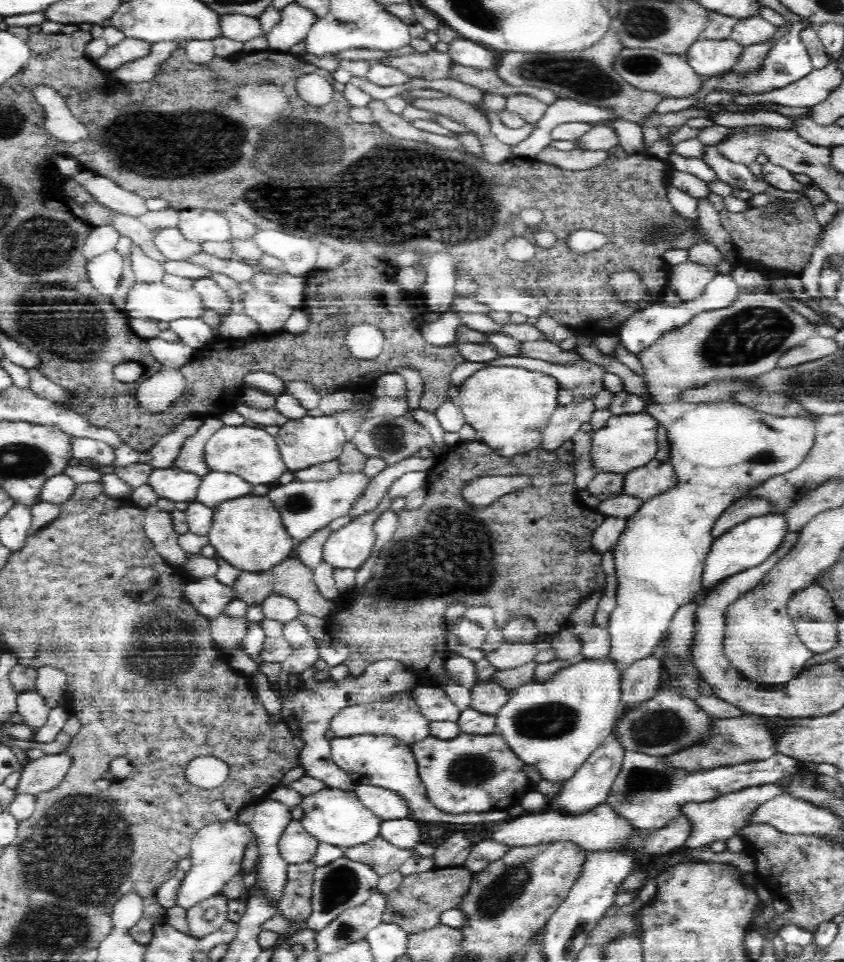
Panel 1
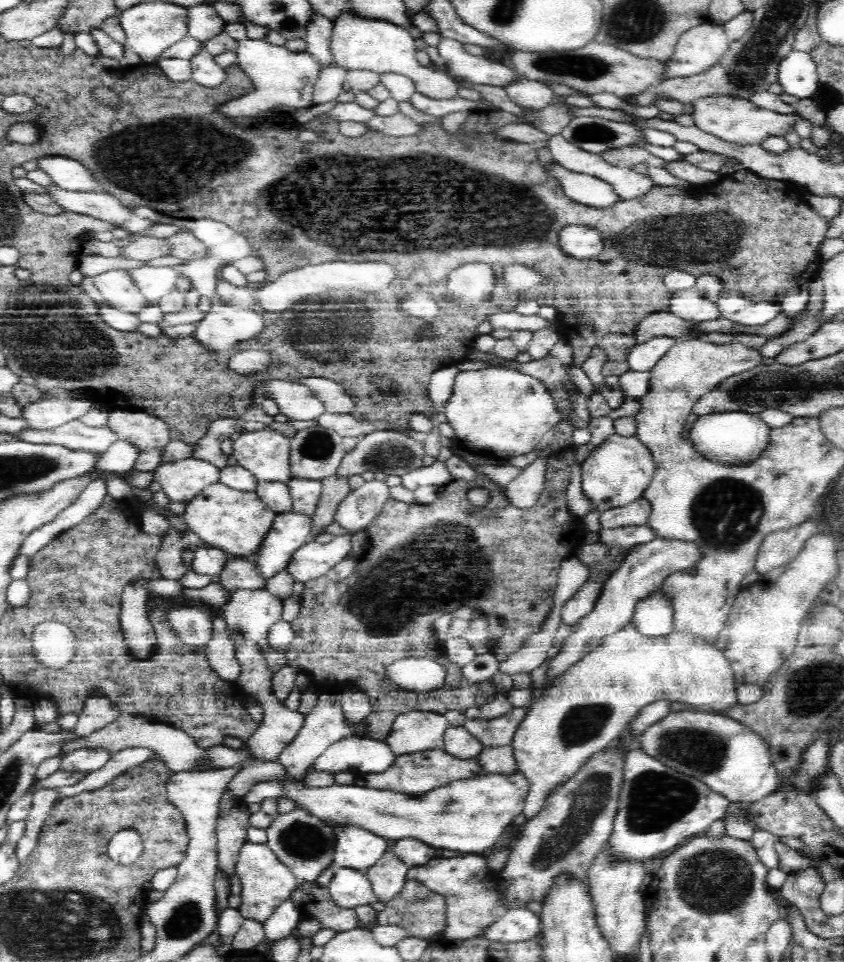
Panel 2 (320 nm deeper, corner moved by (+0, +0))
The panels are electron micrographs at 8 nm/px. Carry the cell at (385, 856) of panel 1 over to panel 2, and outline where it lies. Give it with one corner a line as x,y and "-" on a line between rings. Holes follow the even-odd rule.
390,850
366,867
364,872
371,882
375,894
374,900
390,900
394,894
400,892
400,888
407,881
405,876
410,867
411,865
400,860

